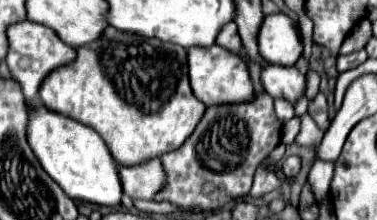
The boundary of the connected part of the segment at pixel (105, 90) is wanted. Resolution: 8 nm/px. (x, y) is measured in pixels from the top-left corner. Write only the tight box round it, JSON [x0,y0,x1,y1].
[40,27,206,165]

